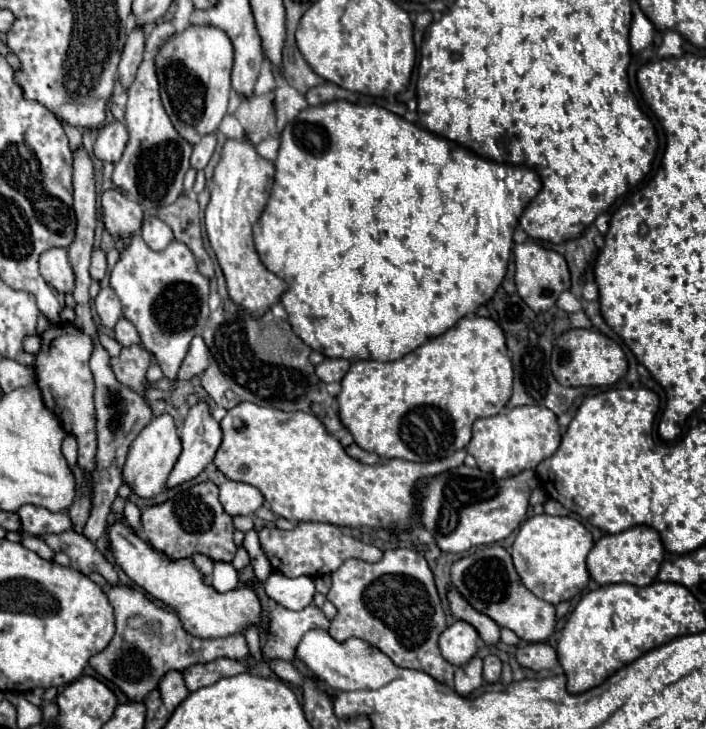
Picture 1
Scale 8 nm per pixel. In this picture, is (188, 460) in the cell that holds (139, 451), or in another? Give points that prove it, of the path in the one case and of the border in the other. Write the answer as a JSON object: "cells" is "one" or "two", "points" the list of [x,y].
{"cells":"two","points":[[165,488],[167,479],[182,451],[179,427]]}

